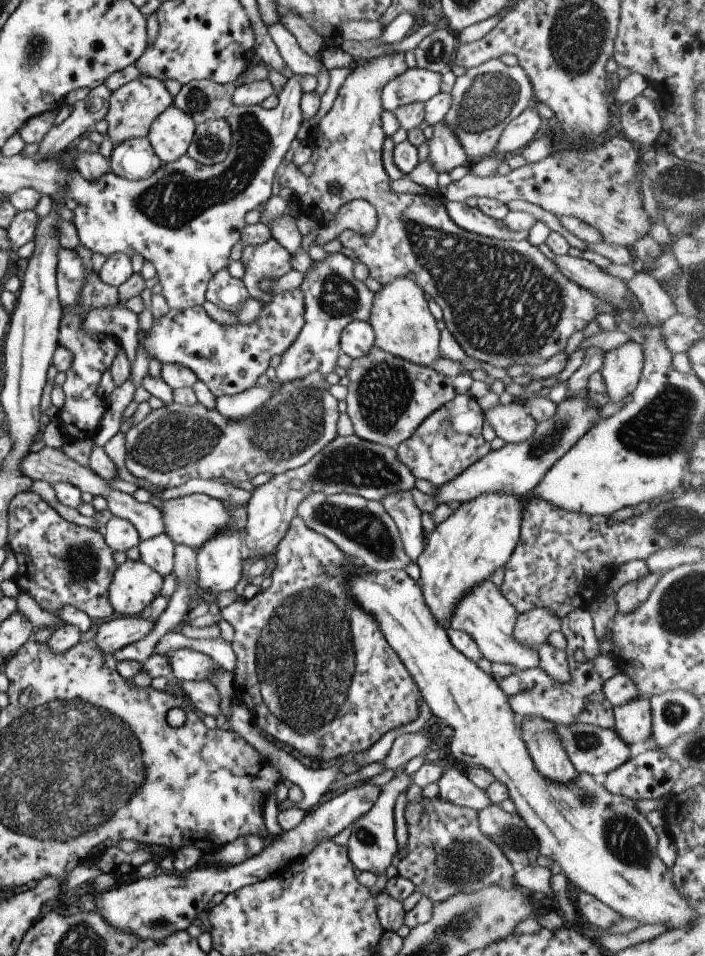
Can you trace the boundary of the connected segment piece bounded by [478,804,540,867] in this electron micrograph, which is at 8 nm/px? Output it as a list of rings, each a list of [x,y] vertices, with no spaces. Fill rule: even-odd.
[[[490,804],[478,811],[478,826],[496,846],[500,846],[514,866],[536,864],[540,844],[516,811],[508,813],[499,805]]]

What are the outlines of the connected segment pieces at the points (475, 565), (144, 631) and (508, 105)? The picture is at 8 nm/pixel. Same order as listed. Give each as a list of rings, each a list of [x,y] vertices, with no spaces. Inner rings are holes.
[[[484,492],[474,500],[461,503],[447,520],[435,526],[426,538],[424,552],[416,563],[420,568],[419,585],[424,602],[441,625],[450,621],[456,604],[480,582],[490,580],[512,556],[521,538],[524,496],[508,492]]]
[[[115,616],[100,623],[95,636],[96,646],[112,655],[120,648],[146,638],[154,624],[156,620],[148,618]]]
[[[490,59],[477,67],[467,69],[464,76],[456,77],[456,83],[451,91],[452,106],[443,122],[446,126],[450,126],[450,130],[454,130],[458,142],[462,144],[466,156],[468,156],[469,165],[494,155],[500,134],[504,132],[510,122],[530,106],[532,97],[534,97],[533,92],[534,89],[526,71],[520,65],[505,65],[500,59]]]

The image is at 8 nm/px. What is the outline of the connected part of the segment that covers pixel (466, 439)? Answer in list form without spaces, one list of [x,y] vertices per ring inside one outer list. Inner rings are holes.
[[[456,394],[448,404],[432,412],[408,440],[399,444],[395,449],[396,456],[418,480],[442,486],[491,451],[490,443],[482,435],[484,419],[477,399],[467,394]]]

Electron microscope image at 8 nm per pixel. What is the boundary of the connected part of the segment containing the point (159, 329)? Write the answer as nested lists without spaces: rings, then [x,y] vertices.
[[[300,289],[290,292],[278,292],[271,297],[271,300],[264,304],[260,310],[260,316],[254,324],[246,324],[241,321],[234,326],[222,324],[212,320],[203,305],[186,310],[169,309],[166,316],[160,320],[154,319],[152,330],[146,333],[140,331],[138,335],[139,345],[146,350],[146,354],[151,358],[156,358],[162,364],[180,364],[190,368],[198,381],[207,384],[208,390],[216,398],[224,395],[235,395],[246,392],[257,385],[258,378],[264,374],[268,368],[271,358],[284,354],[294,344],[294,340],[300,334],[304,326],[305,302],[304,293]]]

